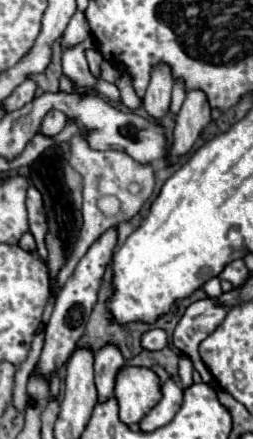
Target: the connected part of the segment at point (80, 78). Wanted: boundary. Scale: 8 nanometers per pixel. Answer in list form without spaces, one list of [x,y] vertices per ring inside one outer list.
[[[87,38],[77,46],[65,48],[63,50],[63,74],[69,76],[75,86],[89,86],[91,92],[95,94],[95,78],[89,72],[87,60],[85,60],[85,50],[95,48],[95,40]]]

